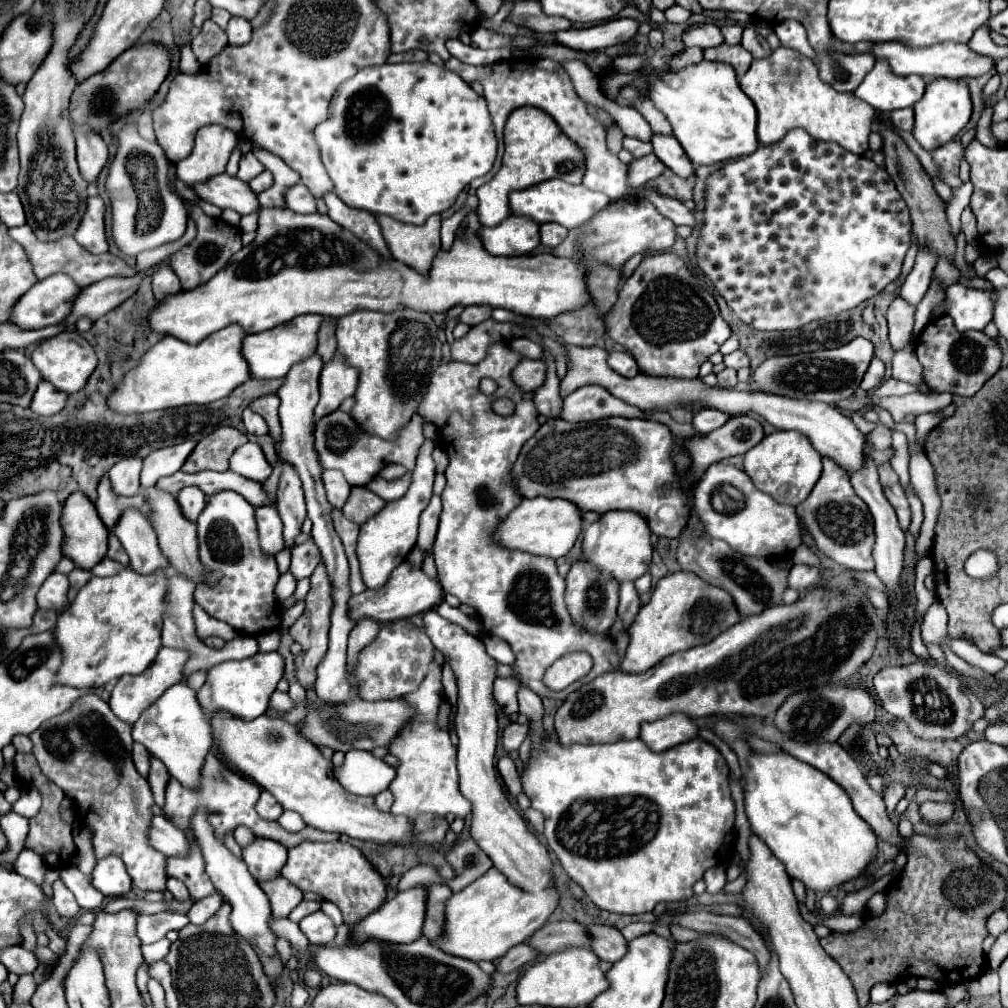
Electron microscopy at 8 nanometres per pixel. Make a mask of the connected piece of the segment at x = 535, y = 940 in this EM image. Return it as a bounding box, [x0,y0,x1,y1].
[528,920,592,954]

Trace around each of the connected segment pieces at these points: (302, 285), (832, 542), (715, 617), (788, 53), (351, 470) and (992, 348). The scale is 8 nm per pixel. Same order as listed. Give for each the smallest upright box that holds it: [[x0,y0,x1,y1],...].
[[148,208,588,344],[798,458,875,570],[620,572,740,674],[740,48,876,154],[316,410,424,486],[916,316,1002,396]]

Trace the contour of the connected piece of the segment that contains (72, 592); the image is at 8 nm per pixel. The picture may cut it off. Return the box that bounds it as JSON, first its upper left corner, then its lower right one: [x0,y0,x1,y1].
[68,568,92,604]

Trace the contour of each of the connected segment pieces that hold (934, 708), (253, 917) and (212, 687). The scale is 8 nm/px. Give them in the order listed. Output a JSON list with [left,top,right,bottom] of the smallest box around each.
[[874,662,984,738],[192,812,278,958],[196,652,284,720]]

